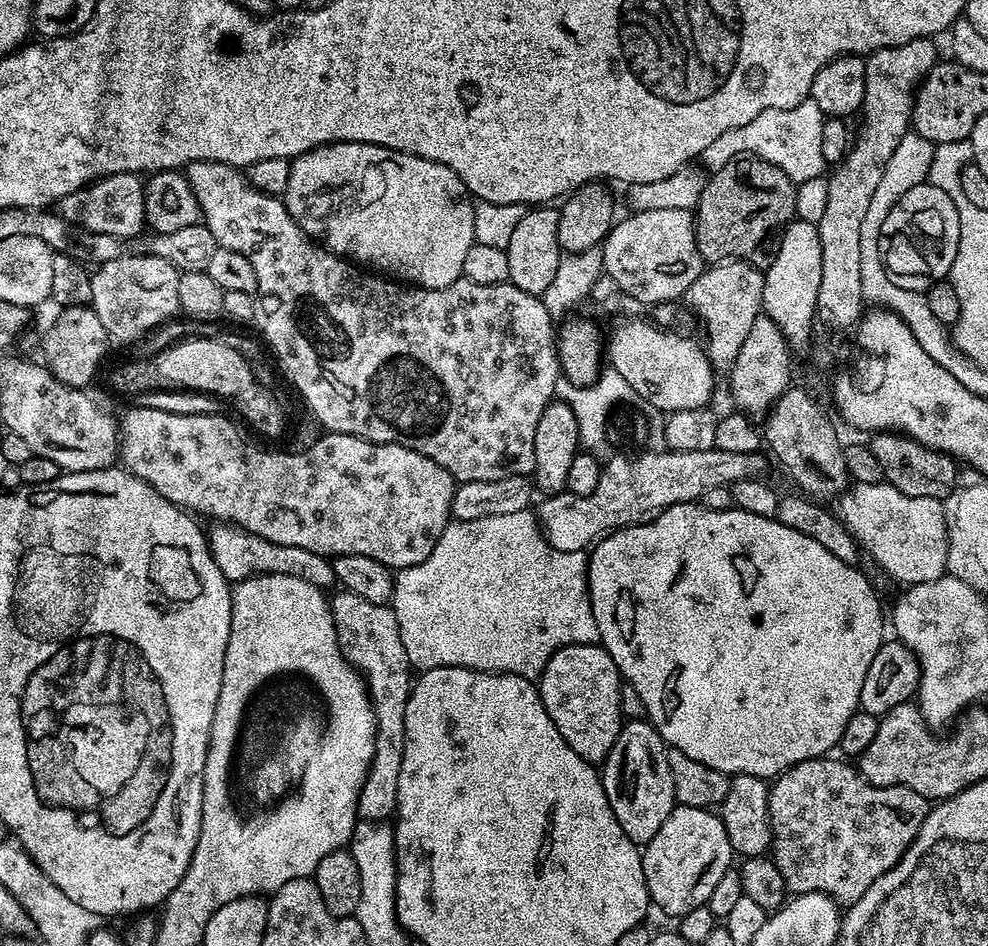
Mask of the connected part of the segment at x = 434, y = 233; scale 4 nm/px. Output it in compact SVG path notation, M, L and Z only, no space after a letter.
M342 142L335 144L323 144L321 148L315 148L309 152L303 152L301 156L295 157L290 163L290 182L286 186L282 197L285 206L288 208L290 218L313 240L324 245L328 251L335 256L342 256L365 269L376 274L383 274L397 282L403 282L417 288L445 288L454 283L455 280L463 277L462 262L466 262L466 253L470 246L476 243L474 234L474 200L470 195L467 186L446 166L442 166L433 160L427 160L421 156L415 156L409 152L390 150L386 146L374 146L362 142Z

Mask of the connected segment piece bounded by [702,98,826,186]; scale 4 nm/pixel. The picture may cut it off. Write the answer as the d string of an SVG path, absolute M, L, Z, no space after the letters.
M811 98L786 110L766 110L758 114L754 122L726 130L726 134L714 138L714 142L706 146L702 157L703 167L715 170L736 156L752 153L780 167L797 185L803 186L807 180L816 180L820 175L823 177L826 161L822 154L822 144L816 144L816 120L808 120L808 108L812 108Z

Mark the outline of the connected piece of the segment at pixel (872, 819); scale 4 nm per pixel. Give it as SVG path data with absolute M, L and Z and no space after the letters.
M817 758L815 760L804 760L801 764L796 764L792 768L786 769L771 781L768 790L768 813L770 814L770 826L772 827L772 846L770 849L770 858L778 866L778 874L782 874L784 887L789 893L799 894L801 892L821 892L832 897L837 905L847 906L853 904L882 874L886 874L906 854L906 850L914 842L922 822L928 817L930 811L930 802L922 798L922 794L914 794L906 786L874 786L867 778L860 775L855 767L852 768L843 759L832 760L833 758Z

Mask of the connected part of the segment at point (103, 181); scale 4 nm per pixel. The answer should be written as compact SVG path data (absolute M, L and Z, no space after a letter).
M137 173L101 176L87 188L79 188L74 194L66 194L58 201L60 219L76 228L94 234L110 234L128 242L139 237L146 228L146 202L144 201L145 181Z

